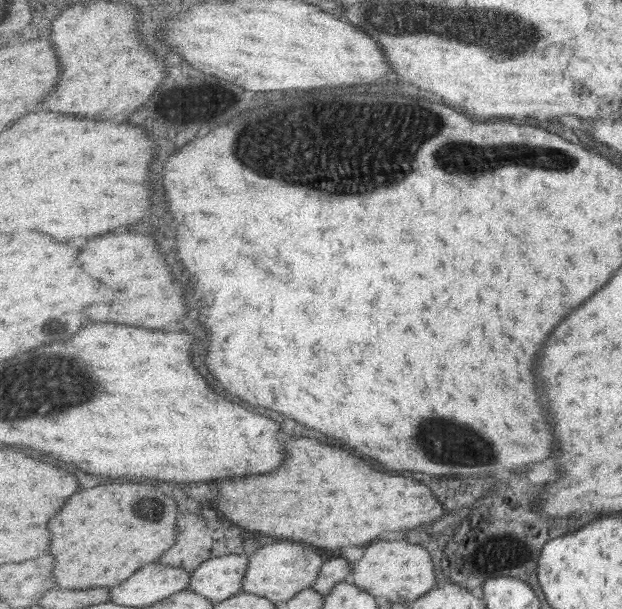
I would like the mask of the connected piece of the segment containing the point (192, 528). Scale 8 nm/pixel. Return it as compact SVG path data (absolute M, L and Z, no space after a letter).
M183 514L177 520L177 543L165 551L158 562L162 562L164 565L179 566L192 572L209 559L240 552L244 545L243 540L239 537L239 532L225 526L223 520L217 518L217 522L215 522L215 520L209 520L201 514Z

